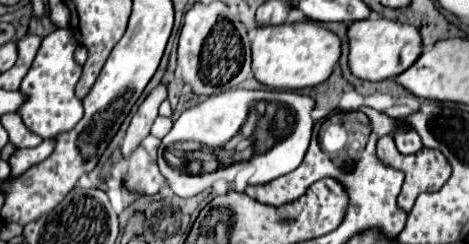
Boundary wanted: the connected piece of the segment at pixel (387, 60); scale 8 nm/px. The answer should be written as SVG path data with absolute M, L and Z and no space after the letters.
M369 18L349 24L349 40L351 40L351 54L349 54L351 72L357 78L371 80L371 82L397 78L423 52L423 40L417 26L383 20L383 18Z

